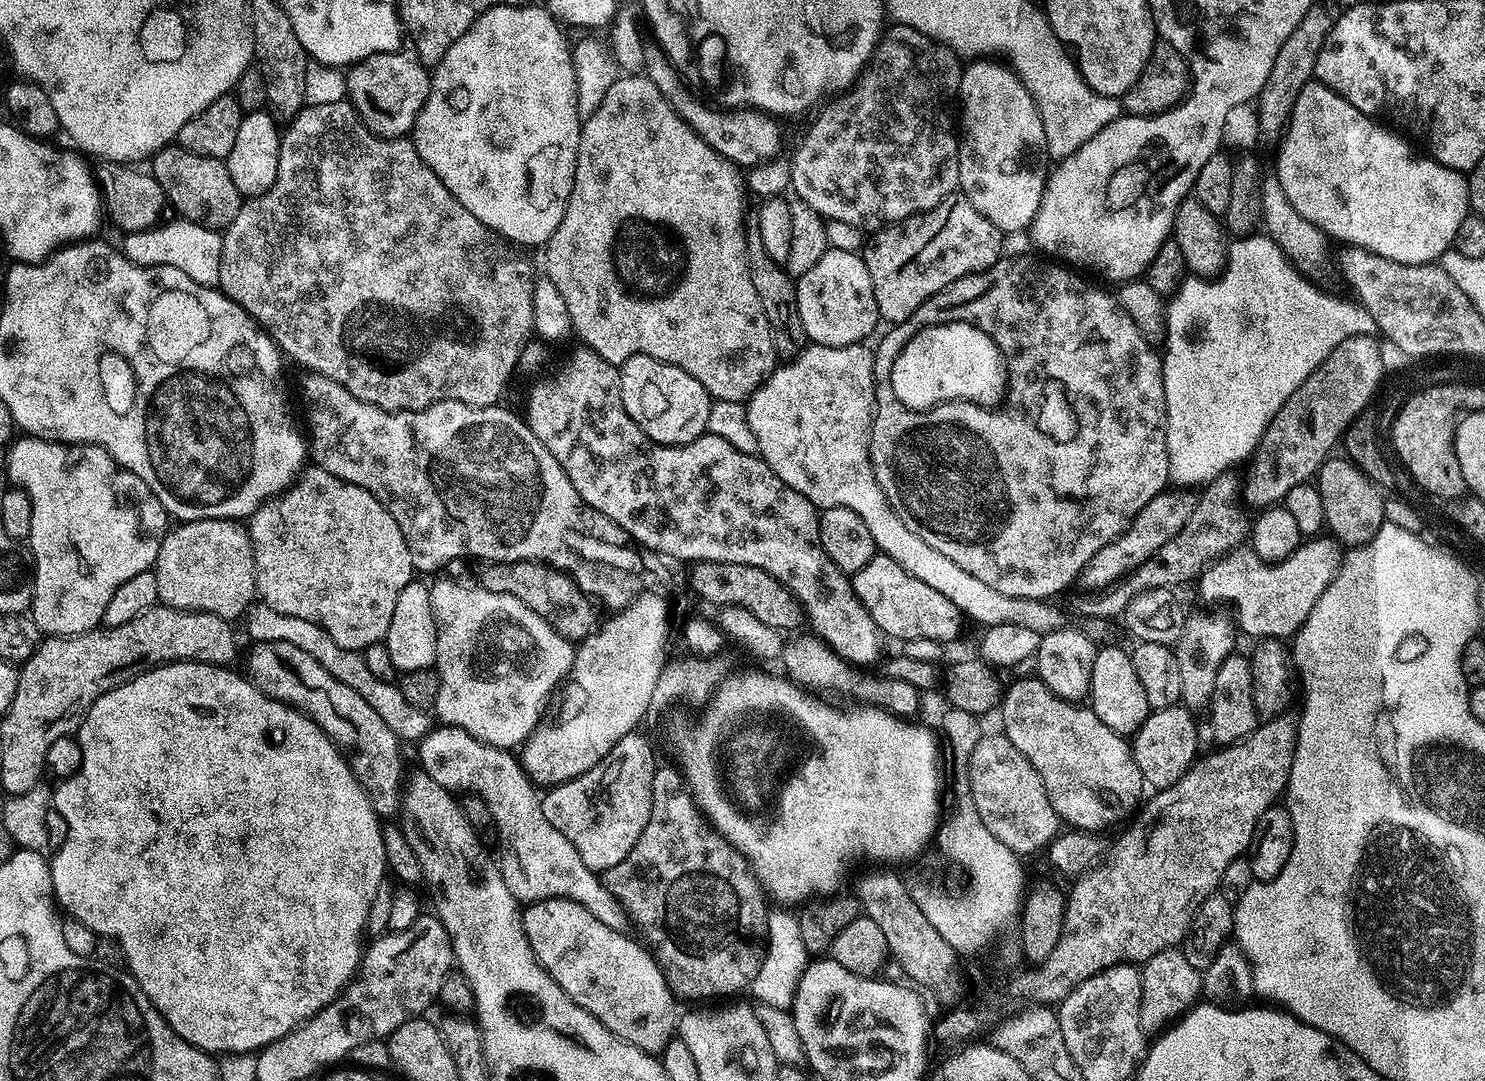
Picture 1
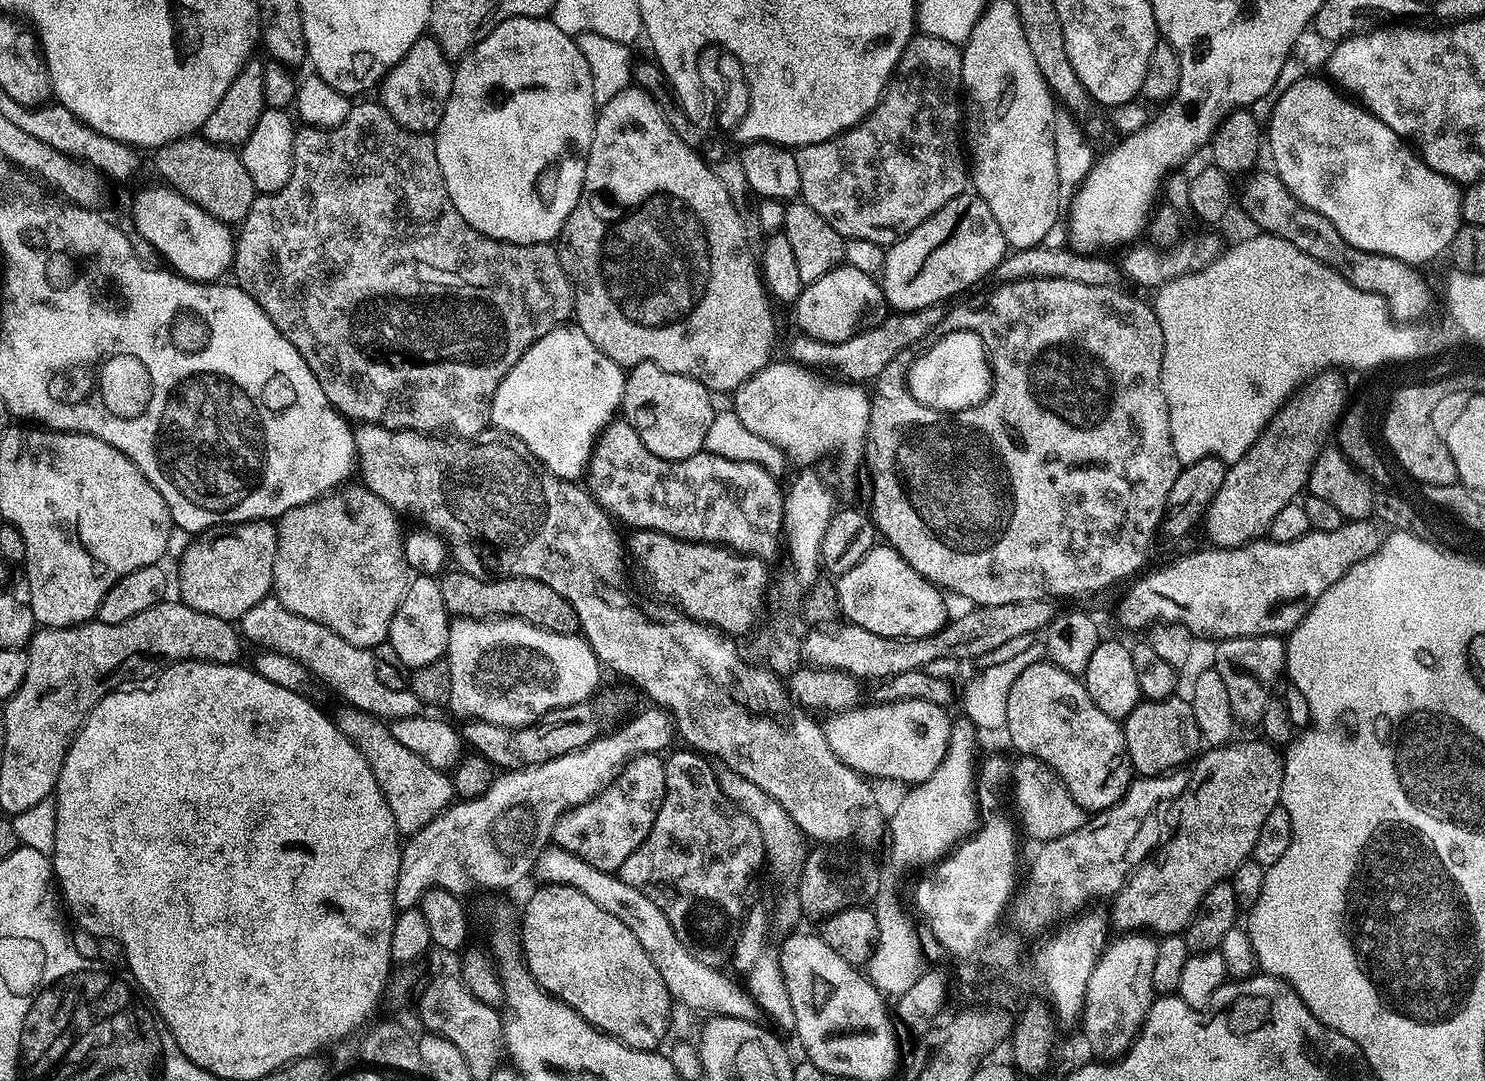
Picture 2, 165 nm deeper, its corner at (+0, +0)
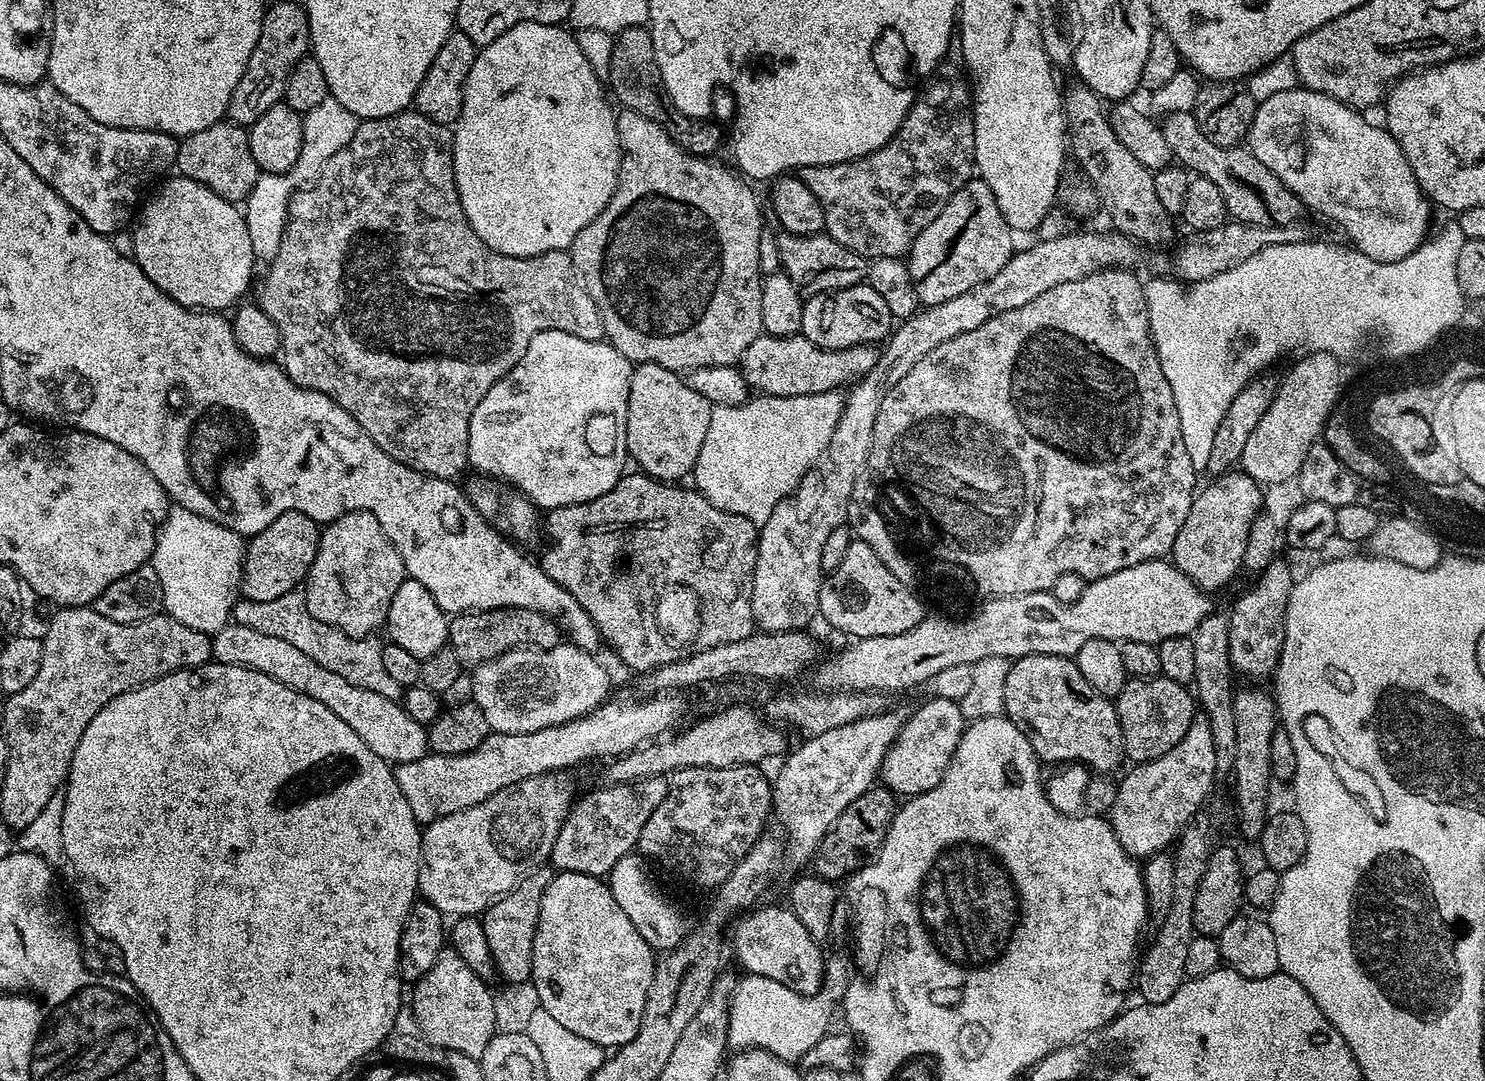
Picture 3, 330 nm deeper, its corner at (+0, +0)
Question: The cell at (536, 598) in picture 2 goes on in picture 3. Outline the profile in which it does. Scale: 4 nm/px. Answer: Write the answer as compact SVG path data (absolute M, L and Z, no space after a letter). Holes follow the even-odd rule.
M495 608L485 612L461 612L448 621L450 646L465 666L475 670L479 664L498 658L515 648L553 648L561 643L560 627L548 616L521 608Z

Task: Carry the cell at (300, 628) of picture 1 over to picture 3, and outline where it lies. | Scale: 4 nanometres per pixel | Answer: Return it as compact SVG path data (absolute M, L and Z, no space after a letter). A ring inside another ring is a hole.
M303 591L287 592L282 594L282 598L274 598L271 602L237 599L232 606L232 620L242 626L250 626L250 630L258 630L262 634L271 634L274 638L283 638L285 642L291 642L297 650L302 650L302 654L314 658L314 662L318 662L318 666L339 674L341 678L346 678L346 682L351 682L354 686L362 686L362 690L374 690L374 694L382 694L382 698L401 699L400 683L395 678L390 678L389 672L382 663L384 644L376 641L376 638L372 636L347 636L345 632L334 626L326 626L326 622L318 622L318 618L314 618L314 614L310 614L310 610L306 606Z

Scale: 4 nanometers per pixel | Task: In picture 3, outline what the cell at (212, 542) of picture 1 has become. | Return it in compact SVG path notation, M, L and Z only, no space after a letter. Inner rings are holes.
M287 512L266 530L247 541L244 549L244 574L240 581L243 599L254 602L271 602L282 594L297 591L308 578L308 571L318 554L322 528L301 512Z

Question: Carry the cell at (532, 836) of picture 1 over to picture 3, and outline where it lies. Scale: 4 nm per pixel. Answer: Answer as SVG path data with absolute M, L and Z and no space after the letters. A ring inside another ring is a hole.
M229 622L225 628L218 630L212 636L212 660L226 666L242 666L250 670L258 670L258 674L266 674L274 678L274 682L282 682L282 686L290 686L290 690L298 690L298 694L306 694L314 698L314 702L322 702L322 706L338 714L338 718L342 718L342 722L346 722L346 726L350 726L350 730L354 730L354 734L358 734L358 738L362 738L362 742L366 742L366 746L370 746L370 750L374 750L378 758L388 761L393 766L406 762L418 762L418 758L429 755L429 729L423 724L414 722L414 718L406 714L400 700L382 698L382 694L374 694L374 690L362 690L362 686L354 686L351 682L346 682L346 678L341 678L339 674L318 666L314 658L302 654L302 650L297 650L291 642L285 642L283 638L274 638L271 634L250 630L250 626Z

